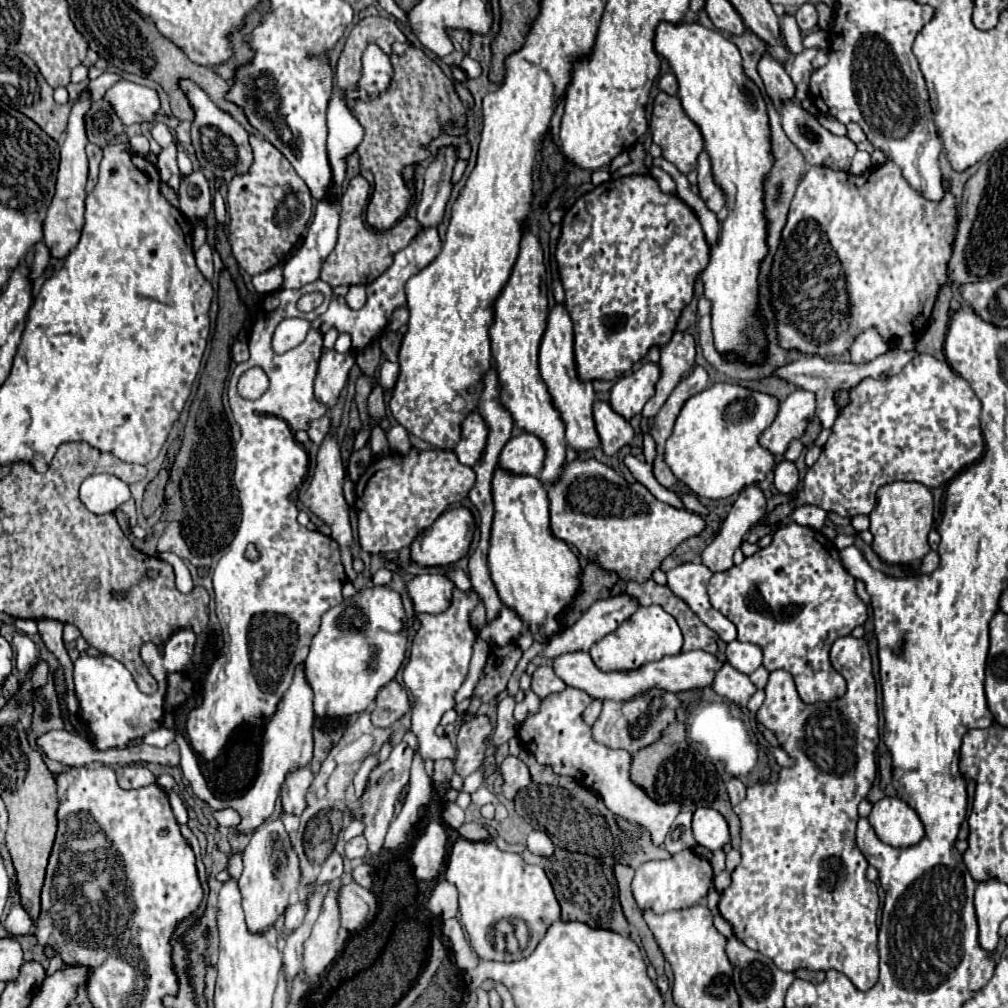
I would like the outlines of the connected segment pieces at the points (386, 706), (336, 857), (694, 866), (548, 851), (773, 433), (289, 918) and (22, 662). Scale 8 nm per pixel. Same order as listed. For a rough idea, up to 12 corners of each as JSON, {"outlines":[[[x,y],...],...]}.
{"outlines":[[[387,683],[371,721],[391,727],[411,709],[407,691]],[[337,851],[325,859],[317,883],[335,881],[343,873]],[[693,851],[643,863],[631,889],[641,911],[699,903],[713,871]],[[543,831],[527,835],[527,849],[533,855],[551,857],[553,843]],[[803,389],[779,405],[759,445],[783,457],[805,433],[815,395]],[[303,901],[285,911],[287,931],[297,929],[307,913]],[[13,633],[19,671],[27,671],[37,657],[35,643]]]}

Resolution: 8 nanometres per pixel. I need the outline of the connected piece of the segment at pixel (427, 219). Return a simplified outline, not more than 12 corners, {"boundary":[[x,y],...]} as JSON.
{"boundary":[[447,147],[425,173],[417,207],[419,231],[437,227],[451,195],[453,149]]}

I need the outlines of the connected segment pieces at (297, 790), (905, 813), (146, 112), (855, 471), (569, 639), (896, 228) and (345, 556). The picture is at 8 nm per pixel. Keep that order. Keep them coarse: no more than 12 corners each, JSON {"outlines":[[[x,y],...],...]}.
{"outlines":[[[293,769],[281,789],[283,811],[301,815],[313,773]],[[899,797],[873,803],[867,819],[893,847],[917,845],[925,833]],[[131,81],[107,89],[105,99],[123,125],[153,121],[159,97]],[[947,361],[849,389],[797,493],[869,515],[881,485],[941,487],[983,455],[981,401]],[[627,593],[595,601],[545,657],[589,651],[639,609]],[[809,167],[773,261],[785,349],[927,327],[955,199]],[[327,433],[301,503],[331,527],[349,581],[349,507],[339,441]]]}

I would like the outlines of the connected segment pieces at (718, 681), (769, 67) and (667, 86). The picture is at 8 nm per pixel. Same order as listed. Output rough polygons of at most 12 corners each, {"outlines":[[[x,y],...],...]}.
{"outlines":[[[729,663],[715,673],[711,687],[739,707],[755,693],[751,679]],[[771,53],[759,59],[769,97],[775,103],[795,97],[795,83]],[[673,73],[659,79],[659,89],[677,95],[677,79]]]}

